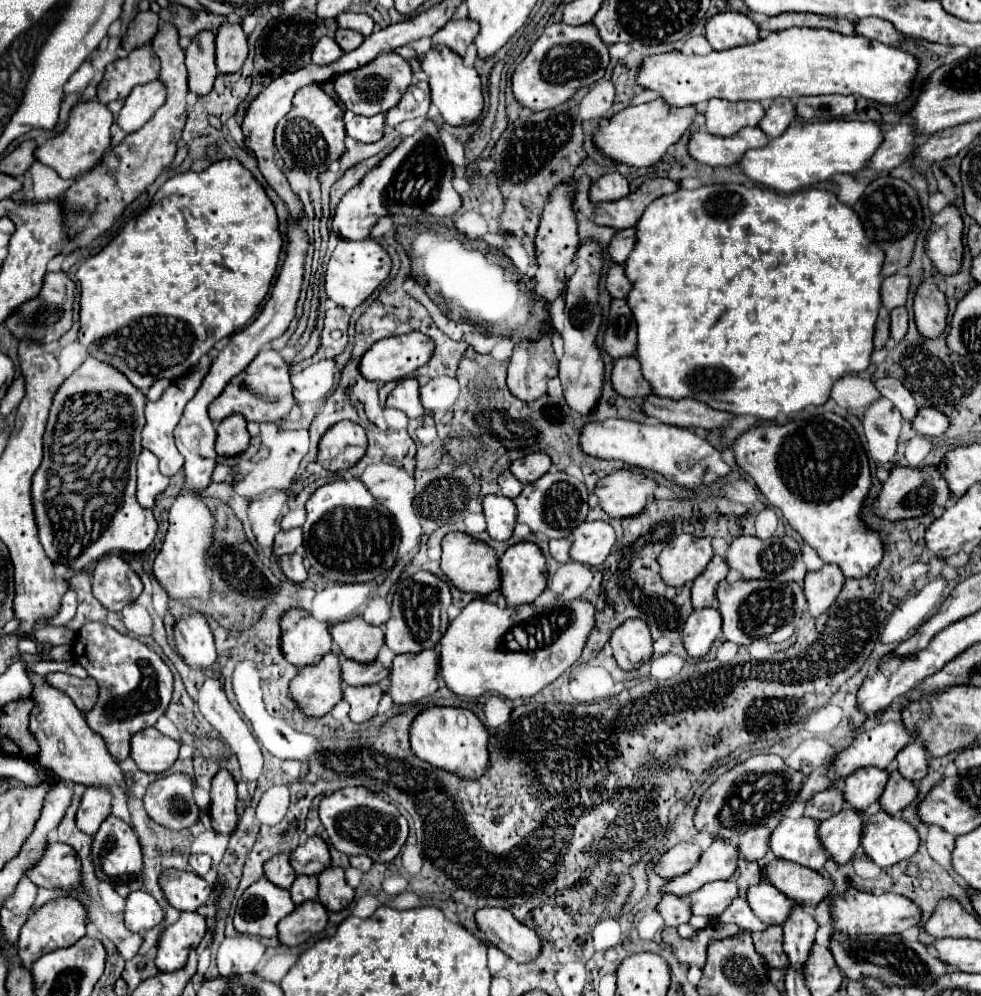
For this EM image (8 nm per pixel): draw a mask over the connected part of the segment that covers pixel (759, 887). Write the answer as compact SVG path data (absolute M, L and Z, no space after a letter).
M756 884L748 888L748 904L764 924L782 926L796 902L792 902L772 884Z

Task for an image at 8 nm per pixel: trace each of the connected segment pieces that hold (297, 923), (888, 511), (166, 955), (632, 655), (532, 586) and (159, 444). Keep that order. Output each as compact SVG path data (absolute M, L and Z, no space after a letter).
M310 900L296 906L294 912L278 924L278 940L284 946L300 946L314 934L322 932L326 924L328 910L318 900Z
M896 466L890 470L886 482L882 482L882 490L880 494L872 500L872 512L878 518L884 520L906 520L906 518L916 518L922 514L930 514L934 506L944 506L950 498L950 490L946 486L946 480L942 478L940 470L930 466L924 470L910 470L904 466Z
M180 912L176 924L170 924L160 936L156 966L160 972L174 972L186 966L190 950L194 950L206 934L206 918L198 912Z
M626 620L624 624L620 624L610 636L610 646L620 668L640 668L652 656L652 636L646 622Z
M520 542L520 544L510 546L498 560L498 570L500 570L500 580L502 580L500 592L506 598L506 606L510 608L520 606L520 604L532 604L546 588L546 578L548 578L546 560L534 542Z
M204 354L204 358L198 362L198 366L192 372L176 378L170 384L170 388L162 394L160 400L146 404L146 426L142 430L142 446L146 450L150 450L160 460L160 472L164 476L174 476L182 468L182 464L184 464L184 458L182 458L182 454L178 452L178 448L174 444L174 428L176 428L176 424L178 424L178 420L182 416L184 406L188 404L188 400L192 398L192 394L198 390L202 378L206 376L206 372L210 368L210 362L212 362L210 354Z

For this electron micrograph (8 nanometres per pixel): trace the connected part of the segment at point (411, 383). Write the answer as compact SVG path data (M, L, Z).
M404 378L398 382L398 386L390 392L388 408L398 408L408 414L408 418L420 418L424 414L420 392L418 392L418 380L416 378Z

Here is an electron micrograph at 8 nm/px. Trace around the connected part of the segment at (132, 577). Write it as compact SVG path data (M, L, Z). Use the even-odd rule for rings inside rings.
M104 556L92 572L92 590L104 608L120 612L142 594L142 580L120 556Z

